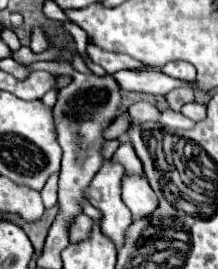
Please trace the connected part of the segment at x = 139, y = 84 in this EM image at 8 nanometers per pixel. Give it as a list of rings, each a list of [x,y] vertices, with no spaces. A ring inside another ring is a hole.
[[[135,69],[135,71],[117,71],[113,75],[119,83],[121,89],[125,91],[143,91],[143,93],[153,93],[153,95],[167,95],[173,89],[179,87],[193,87],[197,89],[197,83],[185,83],[177,81],[169,75],[165,75],[159,69]]]

